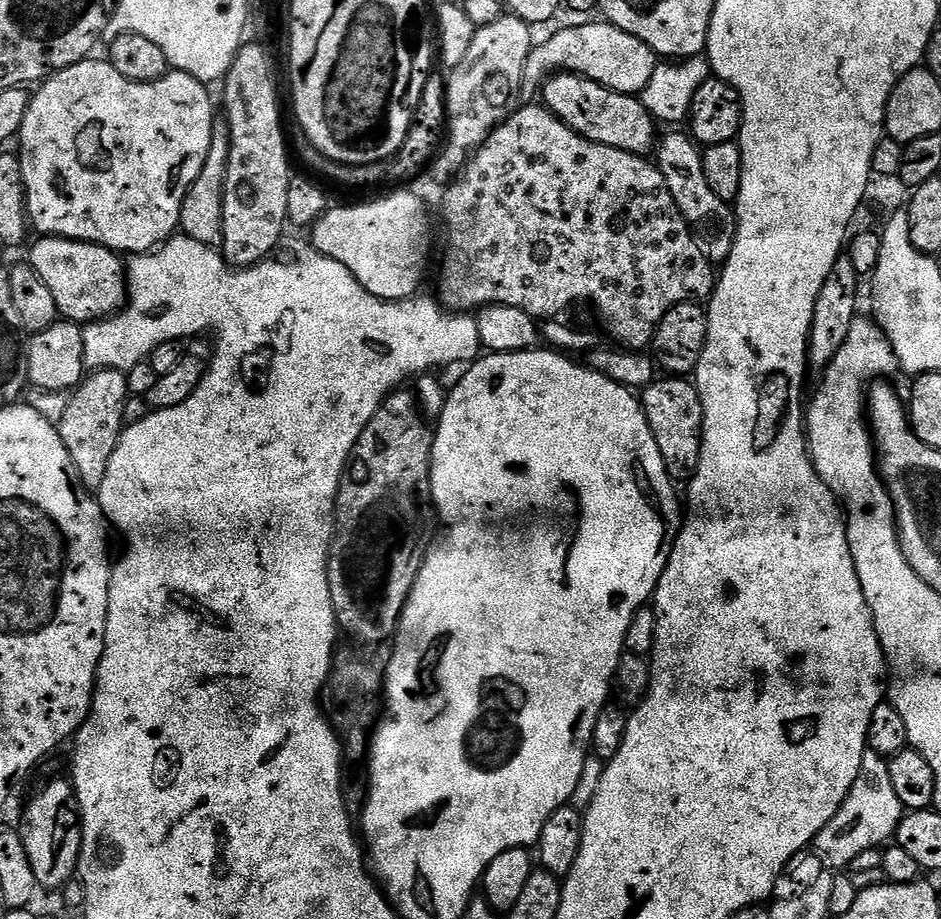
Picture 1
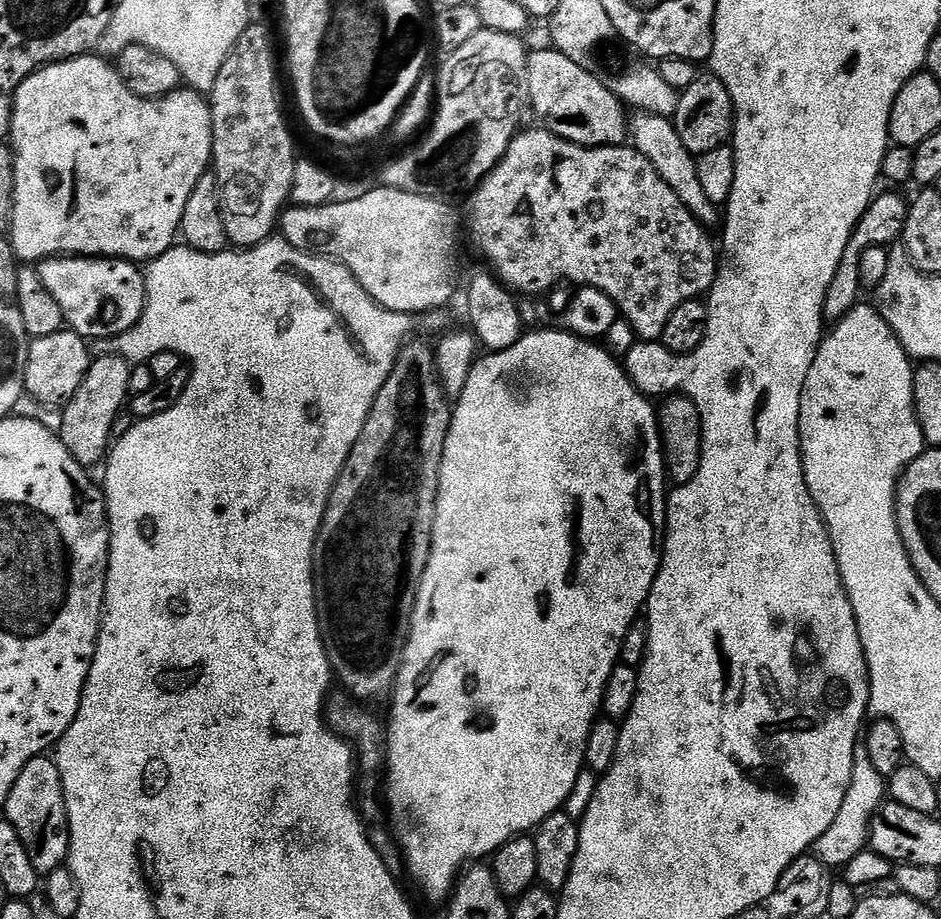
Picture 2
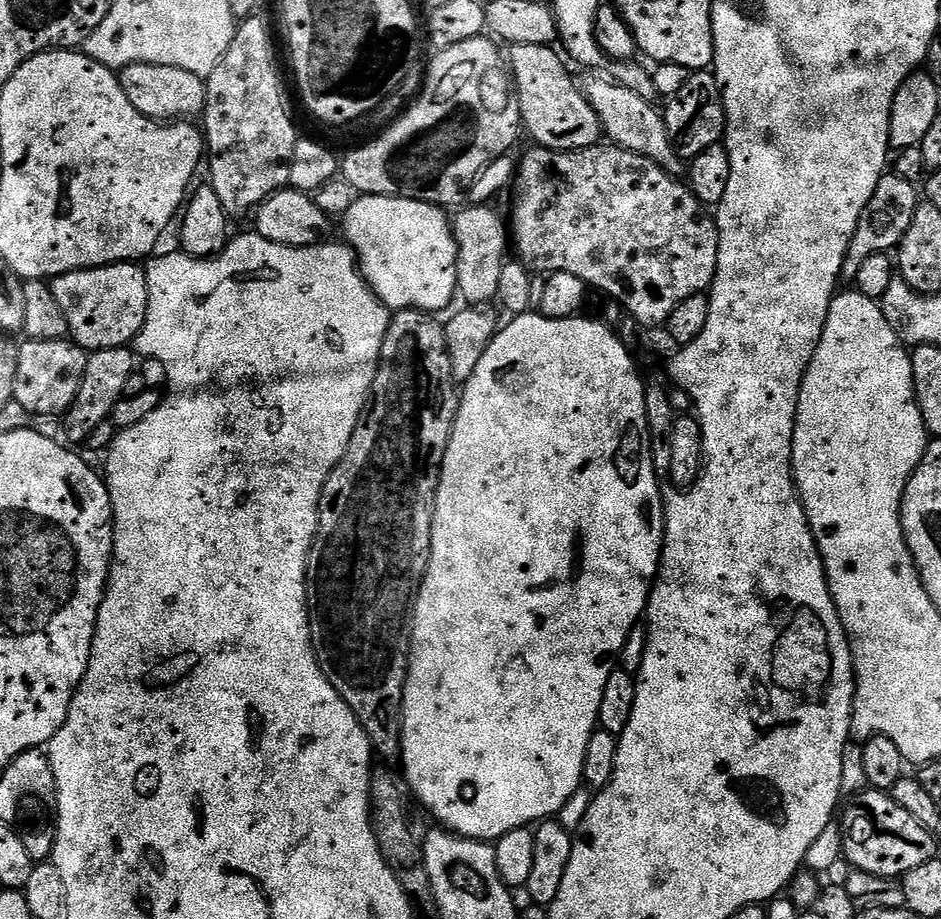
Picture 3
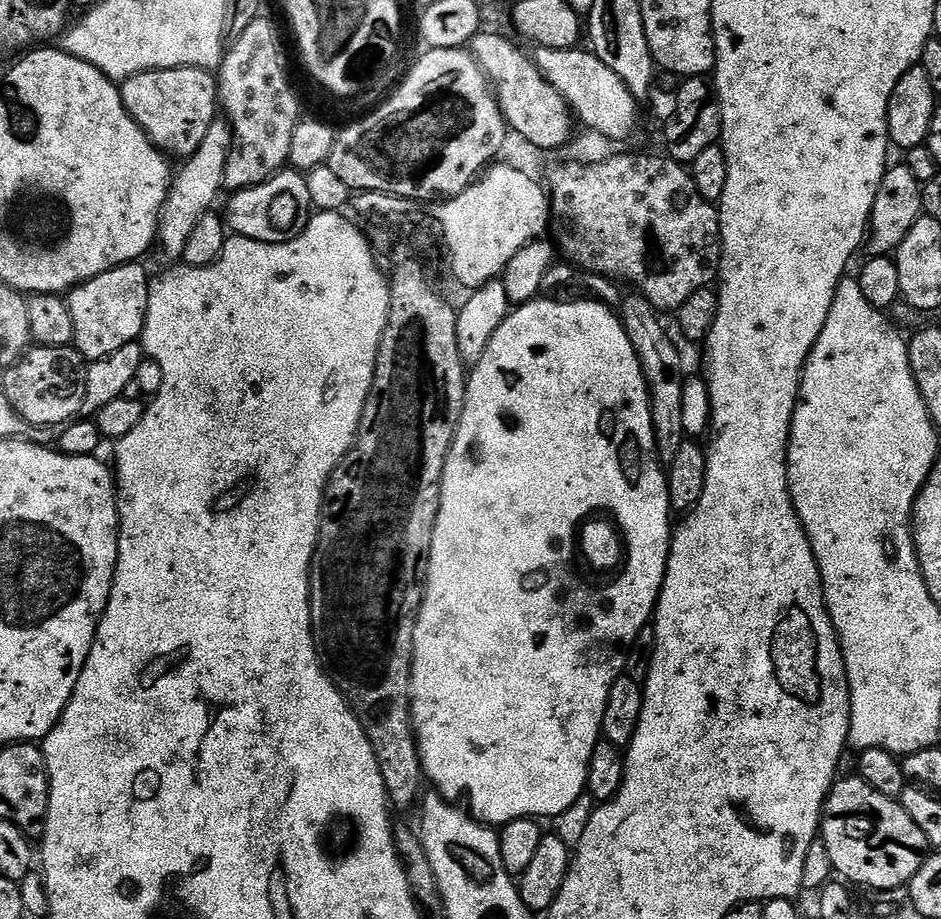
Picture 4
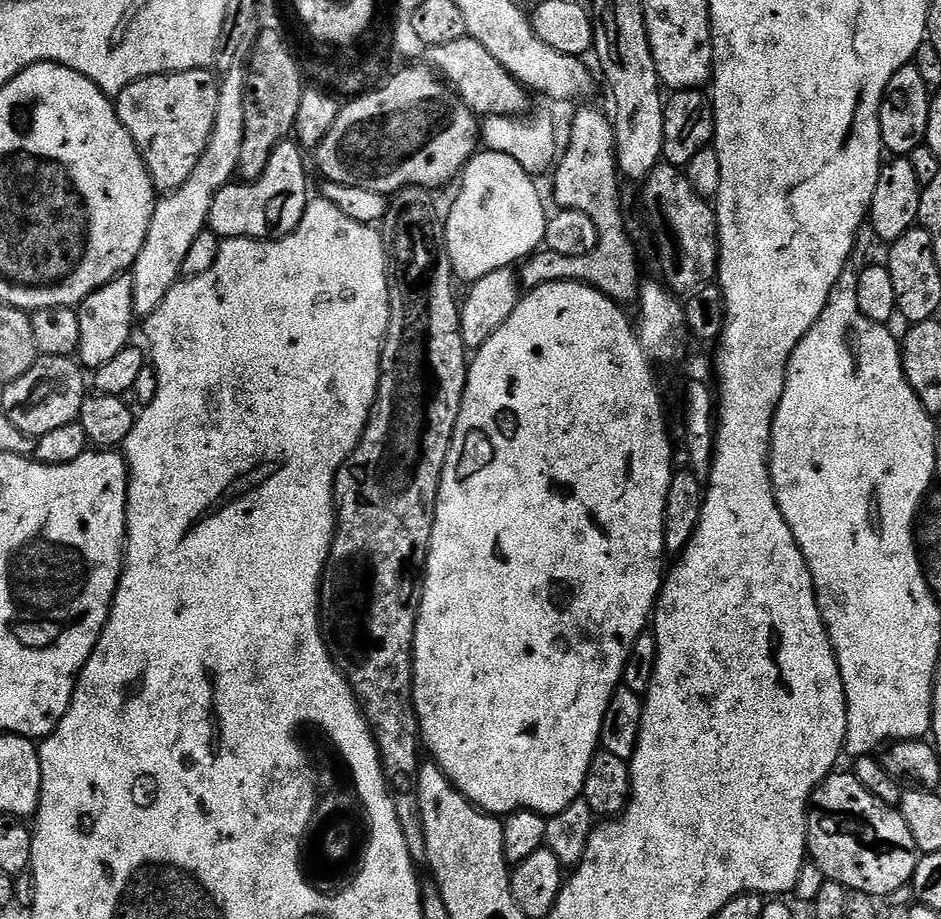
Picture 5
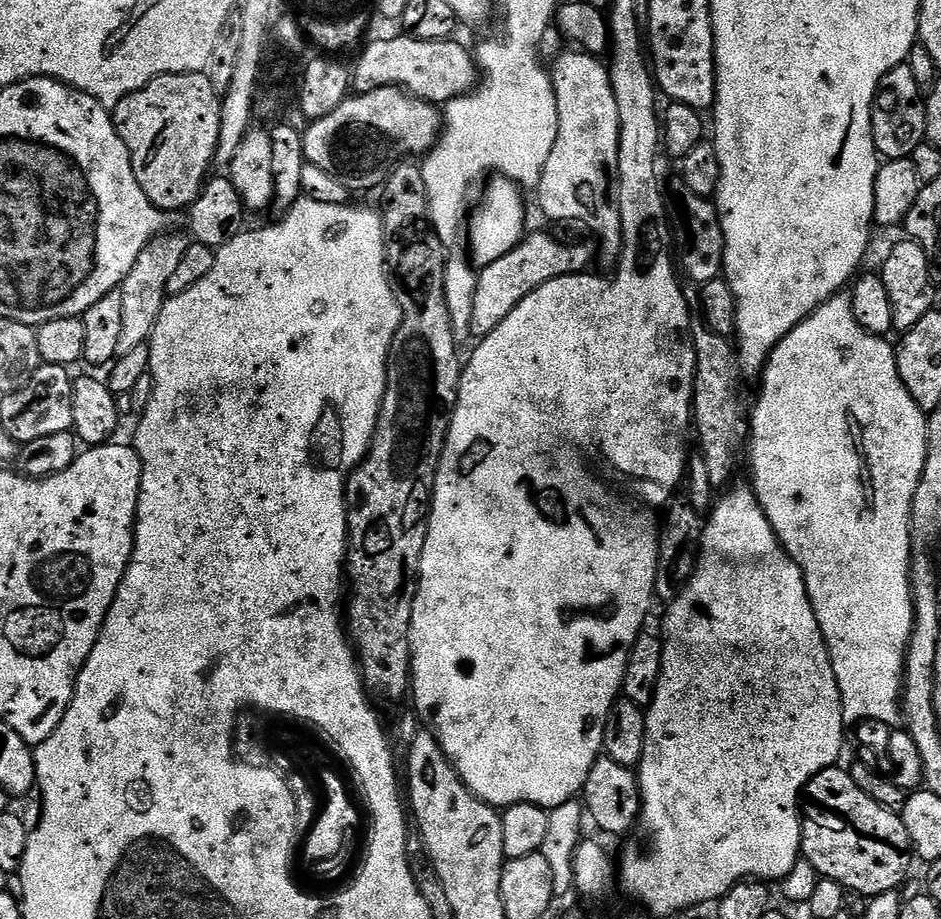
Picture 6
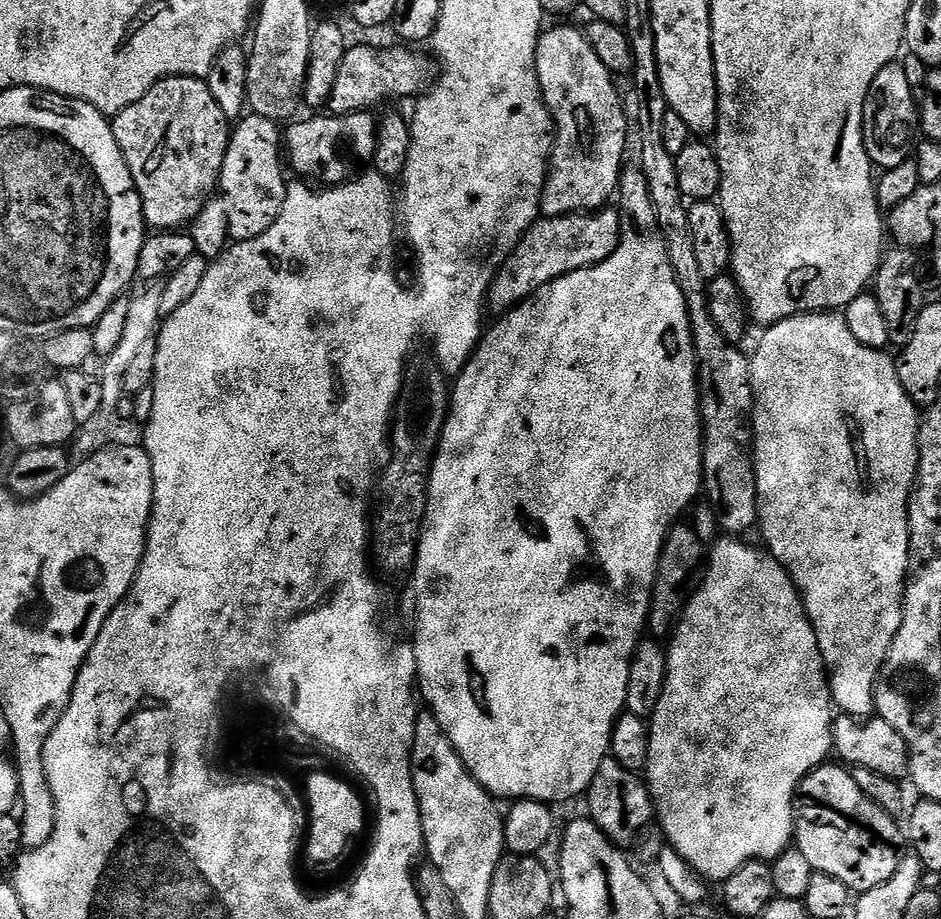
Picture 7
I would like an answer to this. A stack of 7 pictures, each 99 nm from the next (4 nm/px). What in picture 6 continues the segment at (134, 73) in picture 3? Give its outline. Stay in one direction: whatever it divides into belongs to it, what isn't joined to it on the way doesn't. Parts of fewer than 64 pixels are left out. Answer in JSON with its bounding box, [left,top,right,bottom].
[111,72,221,213]

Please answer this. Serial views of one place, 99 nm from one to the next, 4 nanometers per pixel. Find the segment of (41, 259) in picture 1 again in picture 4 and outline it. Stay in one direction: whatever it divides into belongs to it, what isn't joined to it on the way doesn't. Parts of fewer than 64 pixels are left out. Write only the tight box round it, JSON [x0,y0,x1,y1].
[67,263,150,361]

